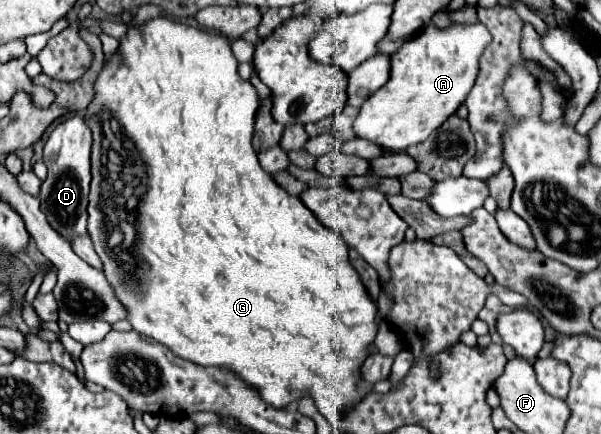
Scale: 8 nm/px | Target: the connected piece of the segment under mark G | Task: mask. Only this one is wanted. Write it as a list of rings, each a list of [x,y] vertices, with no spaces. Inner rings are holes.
[[[155,17],[137,29],[129,27],[127,35],[119,43],[117,53],[109,61],[105,61],[105,67],[99,73],[99,79],[95,83],[95,93],[97,95],[85,113],[87,125],[93,131],[93,153],[91,153],[93,181],[91,181],[89,207],[87,207],[87,211],[89,211],[87,231],[89,231],[89,237],[93,241],[97,255],[103,261],[105,279],[111,283],[119,303],[127,309],[127,321],[131,323],[131,327],[137,333],[149,335],[157,343],[169,347],[177,357],[181,357],[185,361],[191,361],[191,363],[197,363],[203,367],[221,367],[221,369],[235,373],[241,381],[245,381],[249,387],[253,387],[265,403],[273,405],[275,409],[287,409],[289,405],[295,405],[303,397],[311,397],[317,411],[323,417],[331,417],[331,415],[341,417],[351,407],[355,407],[355,403],[359,403],[367,393],[371,393],[371,387],[367,387],[363,381],[361,365],[369,357],[369,345],[375,341],[375,335],[377,335],[377,327],[379,327],[375,321],[377,305],[369,297],[365,285],[361,283],[359,273],[351,267],[349,247],[343,243],[343,239],[339,239],[339,235],[335,231],[331,231],[329,227],[323,227],[315,219],[315,215],[301,203],[299,197],[293,197],[285,189],[277,187],[273,177],[269,177],[259,167],[259,161],[255,159],[257,153],[251,145],[251,131],[253,131],[253,123],[255,123],[255,111],[259,107],[259,95],[249,81],[239,77],[237,61],[233,59],[231,45],[227,43],[227,39],[219,39],[219,35],[211,35],[211,31],[203,31],[199,27],[187,27],[187,25],[171,21],[167,17]],[[111,163],[117,165],[111,171],[113,175],[109,173],[107,177],[103,177],[105,165],[107,165],[107,169],[111,169]],[[111,185],[133,185],[131,193],[125,197],[125,205],[127,205],[125,213],[137,215],[135,223],[131,219],[131,225],[135,231],[135,247],[133,249],[135,249],[135,255],[139,259],[135,263],[131,263],[131,267],[135,267],[131,271],[125,271],[123,267],[119,267],[117,261],[113,259],[111,249],[107,247],[107,229],[105,229],[105,215],[101,209],[101,201],[105,201],[103,197],[107,197],[107,199],[115,197]]]

